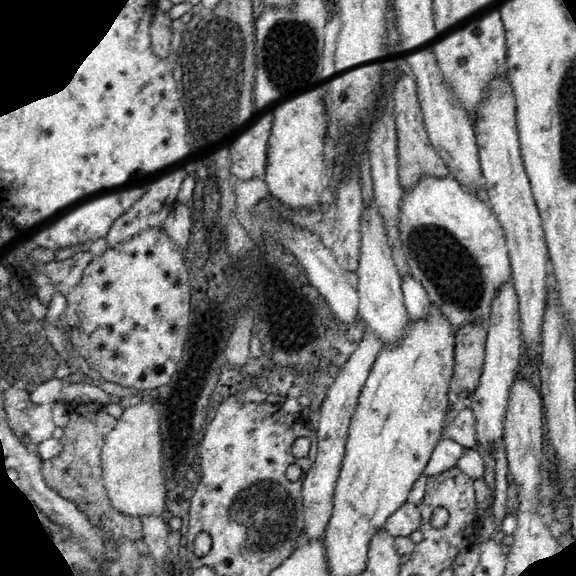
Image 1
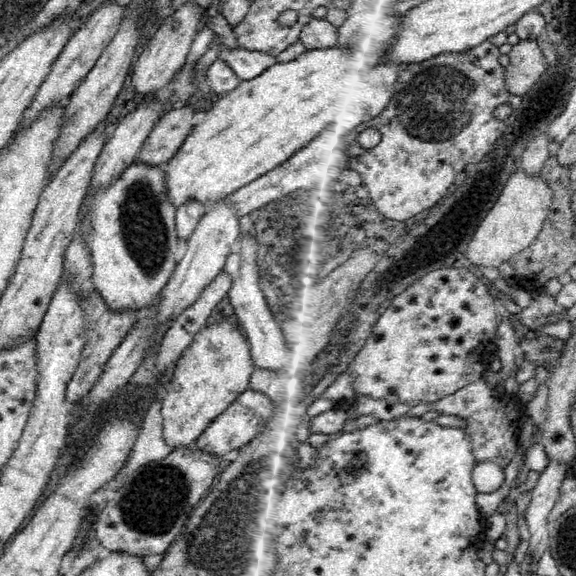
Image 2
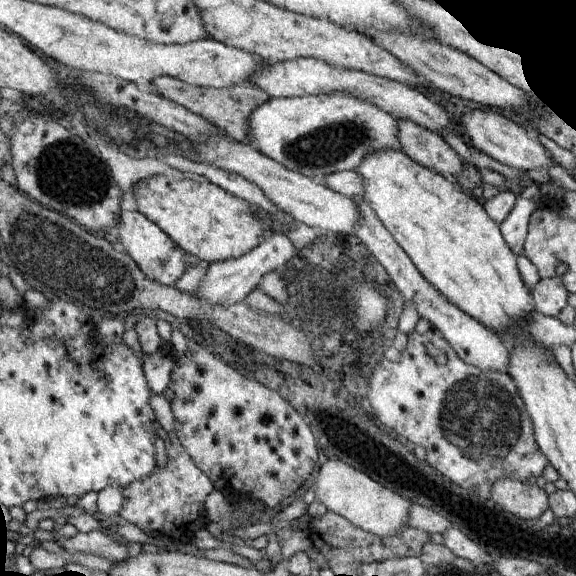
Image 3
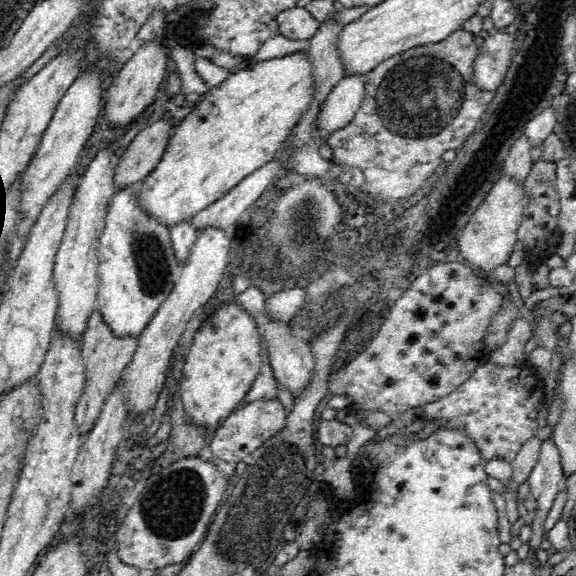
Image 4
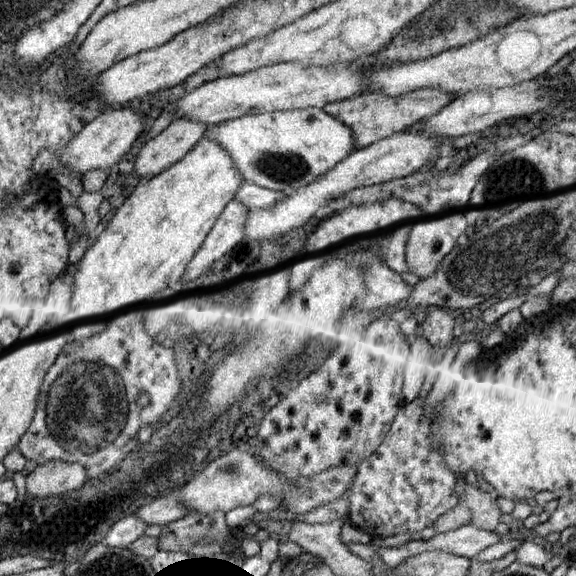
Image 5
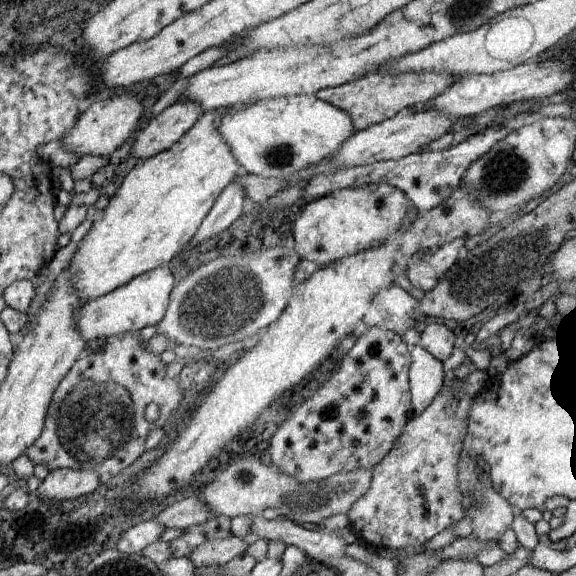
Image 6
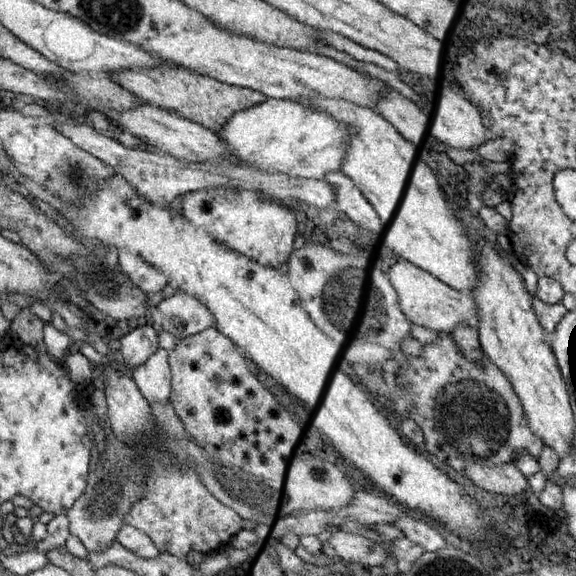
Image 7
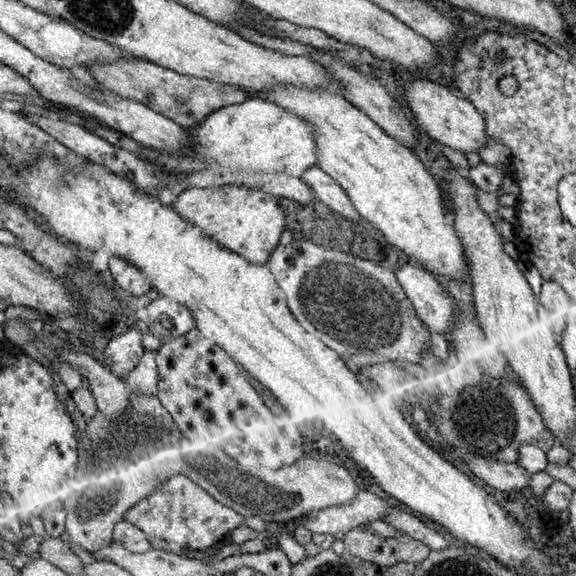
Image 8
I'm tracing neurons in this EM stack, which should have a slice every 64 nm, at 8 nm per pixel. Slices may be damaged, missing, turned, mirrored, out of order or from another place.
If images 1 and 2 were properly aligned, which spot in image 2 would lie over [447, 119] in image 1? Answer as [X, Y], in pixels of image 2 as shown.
[62, 333]

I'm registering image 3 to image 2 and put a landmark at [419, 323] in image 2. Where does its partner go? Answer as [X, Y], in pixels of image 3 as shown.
[259, 421]

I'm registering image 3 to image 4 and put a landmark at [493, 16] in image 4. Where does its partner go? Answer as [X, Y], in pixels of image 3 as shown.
[560, 493]

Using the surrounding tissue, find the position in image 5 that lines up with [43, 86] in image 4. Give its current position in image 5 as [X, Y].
[93, 50]

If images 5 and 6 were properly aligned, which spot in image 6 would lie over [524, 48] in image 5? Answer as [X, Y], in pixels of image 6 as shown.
[514, 34]

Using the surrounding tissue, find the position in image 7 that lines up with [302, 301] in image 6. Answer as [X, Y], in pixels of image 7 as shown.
[285, 305]

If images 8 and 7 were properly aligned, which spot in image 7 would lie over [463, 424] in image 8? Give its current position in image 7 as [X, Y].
[449, 423]

